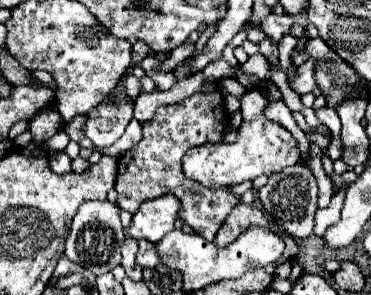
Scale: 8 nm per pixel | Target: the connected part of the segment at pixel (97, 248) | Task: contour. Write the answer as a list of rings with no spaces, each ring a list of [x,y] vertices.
[[[109,200],[83,202],[71,222],[71,232],[69,232],[67,244],[65,244],[65,256],[69,260],[73,260],[75,264],[81,264],[95,276],[99,276],[99,274],[111,272],[119,264],[119,260],[121,260],[119,250],[121,250],[123,240],[125,240],[125,234],[123,234],[123,226],[119,220],[117,204],[113,204]]]

